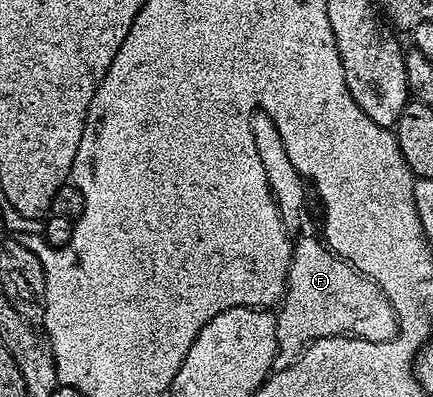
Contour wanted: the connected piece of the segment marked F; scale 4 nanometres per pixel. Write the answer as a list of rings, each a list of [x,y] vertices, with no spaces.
[[[303,236],[294,241],[287,275],[287,293],[283,295],[277,308],[277,354],[273,358],[272,373],[285,370],[297,360],[314,340],[330,336],[355,336],[358,340],[367,340],[371,344],[388,344],[399,332],[399,323],[395,317],[389,298],[368,276],[363,276],[347,260],[336,256],[322,239],[314,240]]]

